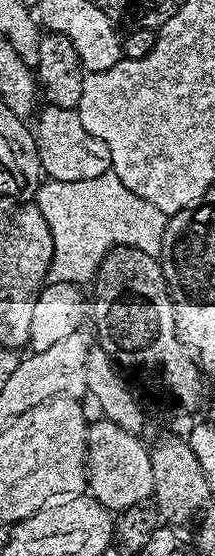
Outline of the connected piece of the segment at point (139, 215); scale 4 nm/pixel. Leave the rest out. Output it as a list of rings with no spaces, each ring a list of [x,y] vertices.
[[[108,173],[101,177],[93,177],[89,181],[57,181],[47,179],[40,182],[39,192],[35,194],[34,202],[39,208],[41,217],[49,225],[49,233],[53,237],[53,245],[59,250],[53,263],[53,275],[59,281],[90,280],[93,269],[98,268],[103,256],[113,247],[136,247],[145,253],[156,257],[161,253],[161,241],[165,233],[168,216],[163,215],[162,206],[152,200],[137,197],[114,174]]]

